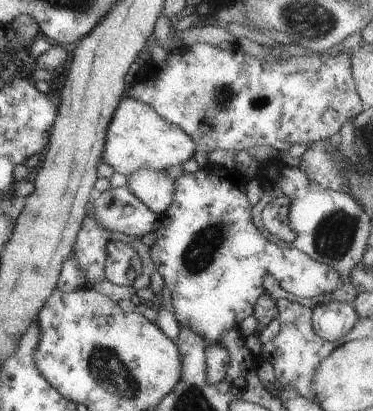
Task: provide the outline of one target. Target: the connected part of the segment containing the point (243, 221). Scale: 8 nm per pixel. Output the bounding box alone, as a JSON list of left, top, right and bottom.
[149,161,342,385]

